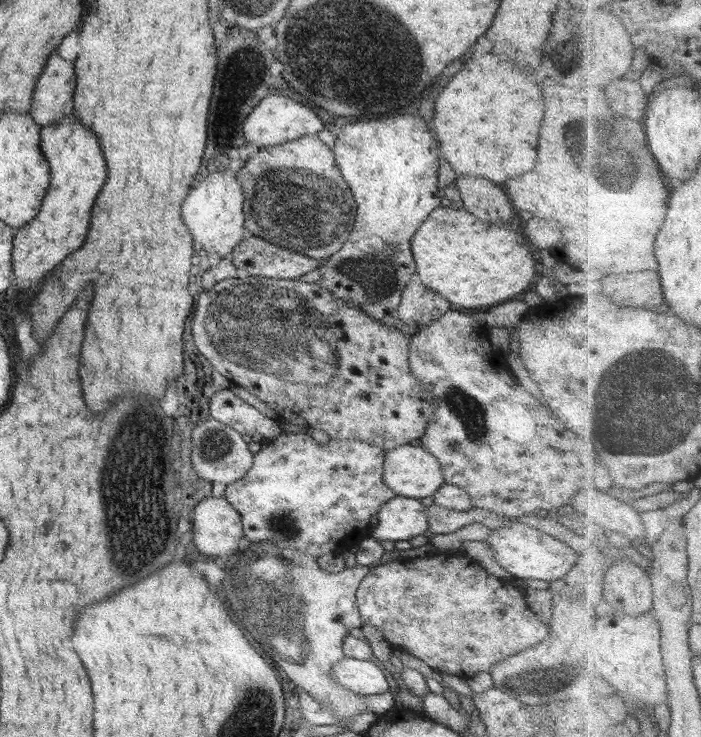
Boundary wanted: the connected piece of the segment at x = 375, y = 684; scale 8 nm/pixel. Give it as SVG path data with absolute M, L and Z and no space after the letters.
M346 657L333 667L332 679L360 695L388 692L388 678L372 661Z

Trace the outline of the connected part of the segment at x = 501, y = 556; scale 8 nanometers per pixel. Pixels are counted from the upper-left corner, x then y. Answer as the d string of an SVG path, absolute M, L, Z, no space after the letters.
M518 521L490 529L490 535L484 539L484 544L490 546L490 550L494 552L494 560L512 575L512 579L534 578L534 580L546 580L555 586L561 584L566 572L569 572L578 560L585 557L552 535Z

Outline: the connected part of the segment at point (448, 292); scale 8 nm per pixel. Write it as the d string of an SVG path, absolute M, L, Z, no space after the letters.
M440 205L434 209L410 240L416 264L415 277L462 308L484 308L517 298L536 282L536 264L530 242L516 230L512 222L490 226L466 211Z

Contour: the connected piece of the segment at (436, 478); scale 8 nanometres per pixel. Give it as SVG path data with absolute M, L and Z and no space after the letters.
M402 445L387 450L383 481L397 495L426 498L432 496L444 480L442 465L423 446Z

